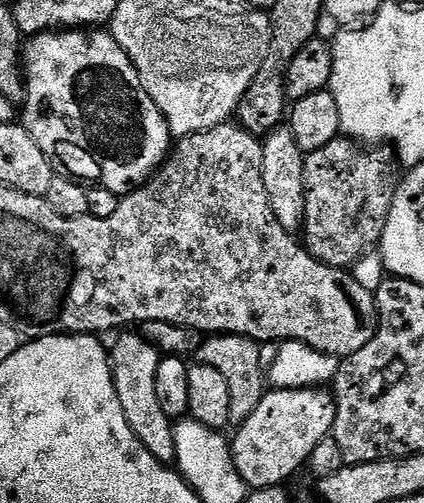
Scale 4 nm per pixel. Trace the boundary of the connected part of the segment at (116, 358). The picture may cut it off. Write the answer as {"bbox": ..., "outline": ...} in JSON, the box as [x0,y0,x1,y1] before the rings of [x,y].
{"bbox":[110,330,175,466],"outline":[[[127,330],[110,349],[111,373],[117,386],[117,398],[121,398],[121,410],[125,410],[125,418],[129,418],[129,426],[133,434],[157,458],[168,466],[175,464],[175,443],[173,422],[161,410],[161,401],[157,399],[157,368],[161,353],[151,345],[138,331]]]}

